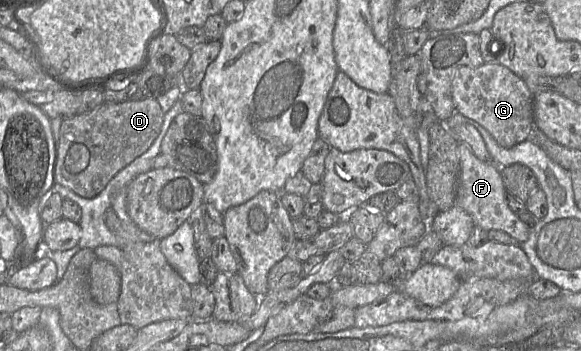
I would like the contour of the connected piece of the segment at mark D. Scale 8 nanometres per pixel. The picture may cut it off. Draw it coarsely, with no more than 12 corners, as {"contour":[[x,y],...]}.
{"contour":[[157,99],[63,119],[55,183],[85,198],[145,153]]}

